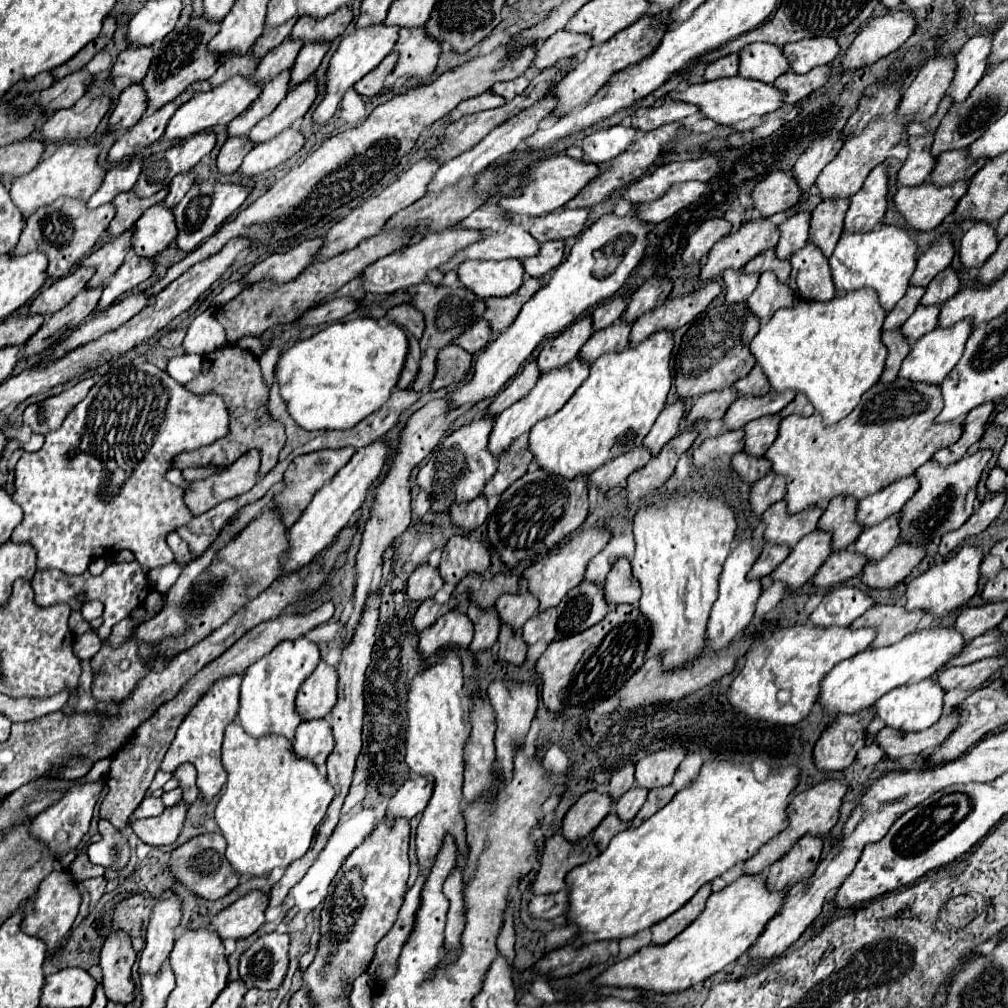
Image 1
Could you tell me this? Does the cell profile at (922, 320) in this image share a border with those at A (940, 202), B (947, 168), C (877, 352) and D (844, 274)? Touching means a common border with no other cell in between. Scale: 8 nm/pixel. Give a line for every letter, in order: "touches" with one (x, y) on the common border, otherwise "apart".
A: apart
B: apart
C: apart
D: apart

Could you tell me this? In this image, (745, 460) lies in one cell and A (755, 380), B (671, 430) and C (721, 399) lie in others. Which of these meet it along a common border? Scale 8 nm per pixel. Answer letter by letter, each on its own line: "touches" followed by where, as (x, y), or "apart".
A: apart
B: apart
C: apart

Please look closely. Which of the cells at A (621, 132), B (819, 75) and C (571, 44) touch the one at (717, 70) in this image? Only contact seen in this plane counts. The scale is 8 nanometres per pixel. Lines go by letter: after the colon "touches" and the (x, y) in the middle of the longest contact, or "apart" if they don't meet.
A: apart
B: apart
C: apart

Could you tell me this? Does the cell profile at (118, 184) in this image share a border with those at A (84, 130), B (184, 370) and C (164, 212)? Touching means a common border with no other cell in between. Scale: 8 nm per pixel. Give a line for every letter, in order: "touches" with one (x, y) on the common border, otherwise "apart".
A: apart
B: apart
C: apart

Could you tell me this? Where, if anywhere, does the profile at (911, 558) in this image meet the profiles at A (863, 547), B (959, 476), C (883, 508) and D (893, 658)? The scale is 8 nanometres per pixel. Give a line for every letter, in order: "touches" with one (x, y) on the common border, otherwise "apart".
A: touches (885, 554)
B: touches (911, 542)
C: apart
D: apart

